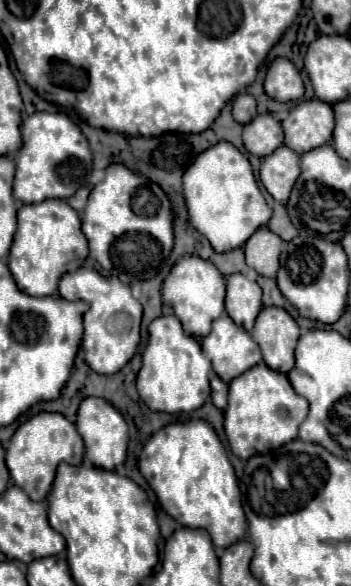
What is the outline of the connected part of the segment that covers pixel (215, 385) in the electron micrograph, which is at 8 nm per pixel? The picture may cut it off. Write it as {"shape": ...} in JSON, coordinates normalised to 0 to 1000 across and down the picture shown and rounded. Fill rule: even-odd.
{"shape":[[[610,635],[598,638],[598,659],[604,659],[604,686],[615,696],[638,700],[644,683],[650,683],[650,655],[632,652]]]}

